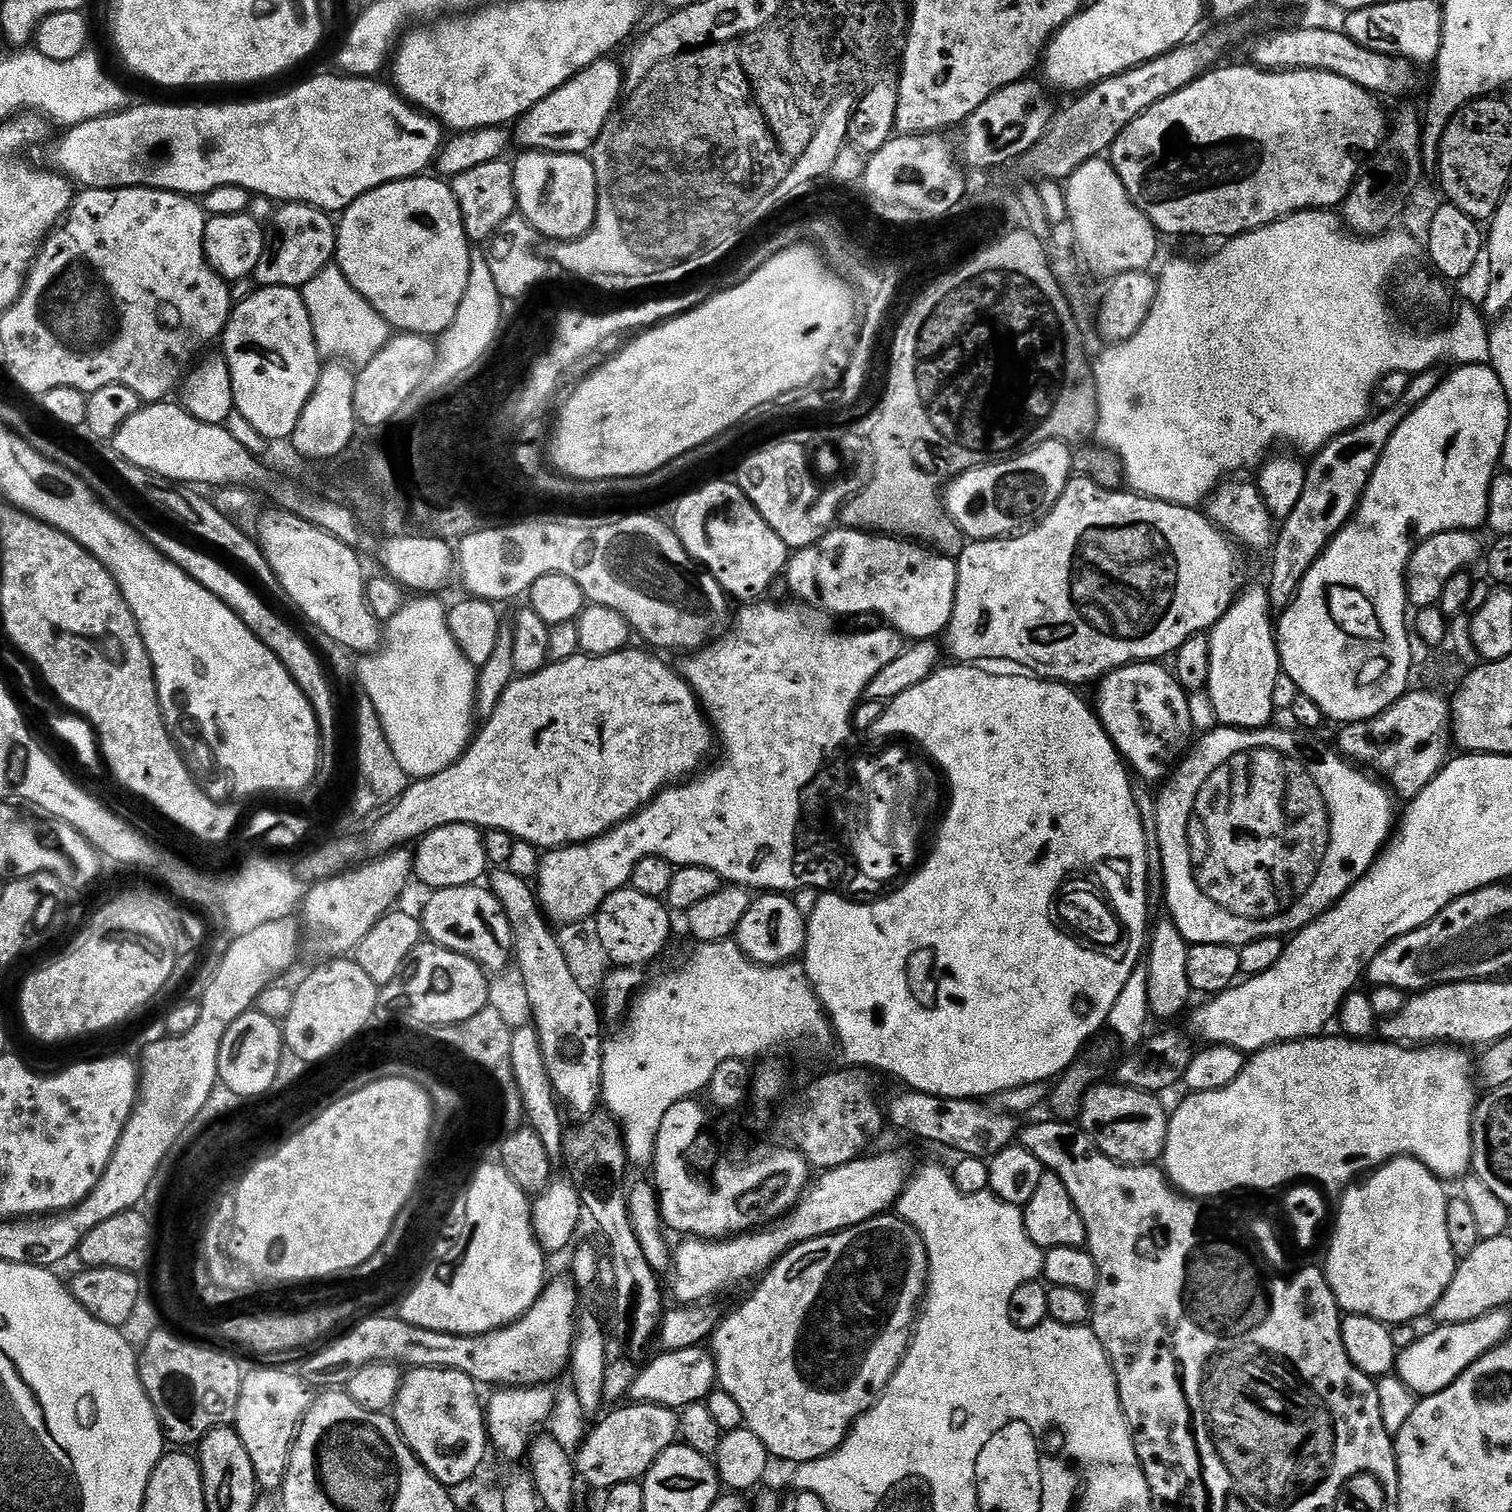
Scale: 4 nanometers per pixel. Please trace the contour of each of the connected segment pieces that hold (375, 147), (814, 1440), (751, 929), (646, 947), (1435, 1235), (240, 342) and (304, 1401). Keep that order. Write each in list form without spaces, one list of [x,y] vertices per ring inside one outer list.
[[[316,76],[281,96],[272,96],[269,100],[252,100],[249,104],[140,104],[137,108],[125,107],[122,112],[91,119],[67,129],[52,150],[51,164],[61,175],[67,176],[77,185],[82,184],[88,190],[120,189],[127,187],[147,187],[176,192],[193,198],[208,195],[218,186],[242,186],[250,194],[267,196],[273,202],[291,202],[309,204],[329,214],[343,213],[357,198],[367,192],[373,192],[384,184],[395,180],[411,180],[412,177],[427,173],[436,163],[440,145],[446,139],[445,129],[439,120],[431,117],[419,108],[405,102],[387,83],[379,84],[379,79],[366,76]]]
[[[881,1214],[870,1218],[858,1226],[843,1228],[841,1232],[831,1232],[829,1236],[807,1240],[795,1244],[789,1252],[785,1252],[771,1268],[763,1273],[760,1285],[710,1332],[710,1355],[716,1364],[716,1378],[719,1387],[730,1394],[743,1416],[743,1423],[762,1442],[769,1457],[789,1460],[792,1466],[805,1464],[823,1456],[829,1456],[839,1446],[849,1428],[856,1419],[868,1411],[876,1402],[877,1396],[883,1392],[890,1378],[896,1373],[896,1367],[908,1348],[909,1332],[915,1323],[919,1306],[926,1292],[928,1274],[928,1256],[920,1243],[920,1235],[904,1220],[895,1214]]]
[[[760,894],[753,899],[742,922],[738,922],[734,943],[755,964],[783,966],[795,961],[803,953],[805,931],[806,918],[798,914],[798,908],[794,906],[791,895]]]
[[[631,886],[619,888],[602,902],[596,912],[594,923],[597,926],[598,940],[602,944],[607,959],[613,965],[636,968],[648,964],[668,944],[672,936],[673,913],[663,899],[647,896]]]
[[[1397,1156],[1396,1159],[1379,1165],[1368,1178],[1369,1180],[1365,1184],[1356,1182],[1351,1186],[1345,1187],[1342,1195],[1339,1197],[1339,1199],[1341,1198],[1340,1204],[1338,1200],[1338,1207],[1334,1212],[1336,1229],[1333,1230],[1332,1241],[1328,1244],[1328,1257],[1322,1261],[1324,1274],[1328,1277],[1328,1285],[1334,1294],[1336,1303],[1340,1305],[1345,1313],[1354,1316],[1369,1316],[1389,1326],[1412,1324],[1416,1322],[1419,1316],[1427,1317],[1431,1313],[1432,1308],[1438,1302],[1438,1298],[1442,1296],[1446,1290],[1446,1286],[1450,1286],[1450,1282],[1456,1273],[1458,1257],[1450,1246],[1450,1234],[1446,1231],[1446,1206],[1448,1205],[1450,1196],[1449,1193],[1444,1193],[1443,1186],[1445,1187],[1445,1185],[1442,1183],[1441,1177],[1435,1176],[1425,1164],[1412,1159],[1411,1156]]]
[[[260,288],[233,307],[224,327],[222,353],[229,366],[235,409],[268,442],[287,441],[320,377],[322,357],[303,295],[295,288]]]
[[[256,1368],[253,1372],[245,1371],[240,1377],[240,1393],[236,1399],[234,1409],[234,1429],[241,1439],[242,1446],[250,1456],[253,1463],[254,1474],[257,1485],[261,1489],[279,1489],[284,1481],[284,1471],[288,1464],[288,1454],[292,1450],[293,1441],[297,1436],[297,1429],[300,1426],[304,1414],[308,1410],[310,1393],[309,1385],[301,1380],[295,1371],[283,1372],[280,1368]]]

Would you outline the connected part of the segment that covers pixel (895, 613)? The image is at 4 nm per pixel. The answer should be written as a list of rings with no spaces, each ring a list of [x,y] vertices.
[[[843,526],[833,527],[825,531],[819,538],[797,547],[788,557],[786,565],[786,577],[788,576],[788,588],[797,596],[797,601],[805,605],[813,604],[816,608],[825,608],[828,612],[833,612],[836,616],[881,616],[883,623],[891,628],[893,632],[900,633],[901,637],[910,639],[909,641],[931,640],[939,637],[947,629],[948,617],[952,614],[952,603],[956,597],[956,560],[951,556],[941,556],[939,552],[919,543],[895,536],[885,536],[883,534],[873,534],[867,532],[856,532],[853,528]]]

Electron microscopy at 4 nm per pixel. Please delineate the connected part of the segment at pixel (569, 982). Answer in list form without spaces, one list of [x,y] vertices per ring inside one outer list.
[[[505,868],[495,869],[489,878],[488,889],[496,897],[510,922],[514,968],[522,976],[526,988],[530,1018],[539,1036],[552,1091],[564,1106],[566,1104],[583,1118],[589,1117],[602,1098],[601,1054],[604,1038],[600,1036],[602,1018],[599,1005],[595,997],[592,998],[592,994],[574,980],[571,963],[560,948],[555,933],[550,932],[551,927],[540,911],[527,879],[520,878]]]

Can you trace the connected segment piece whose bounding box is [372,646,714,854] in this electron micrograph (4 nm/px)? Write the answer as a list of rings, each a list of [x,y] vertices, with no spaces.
[[[629,646],[623,652],[605,656],[577,654],[565,660],[545,663],[544,667],[537,672],[530,672],[513,679],[512,683],[506,686],[496,709],[483,721],[484,729],[481,732],[479,729],[473,735],[464,753],[450,766],[446,766],[446,770],[433,776],[413,779],[406,791],[379,817],[381,820],[372,828],[373,853],[383,854],[400,845],[411,845],[419,841],[420,837],[425,836],[427,832],[433,832],[451,824],[473,824],[475,828],[481,830],[504,831],[517,841],[532,844],[537,850],[583,844],[586,840],[592,840],[595,836],[609,832],[623,820],[633,816],[645,804],[650,803],[657,792],[663,792],[665,788],[687,781],[693,774],[699,773],[702,768],[700,763],[707,758],[708,751],[714,748],[714,729],[709,724],[708,717],[704,715],[704,709],[700,707],[696,693],[684,681],[679,671],[673,665],[671,668],[670,665],[663,664],[658,657],[651,656],[656,654],[648,652],[639,652],[635,646]]]

